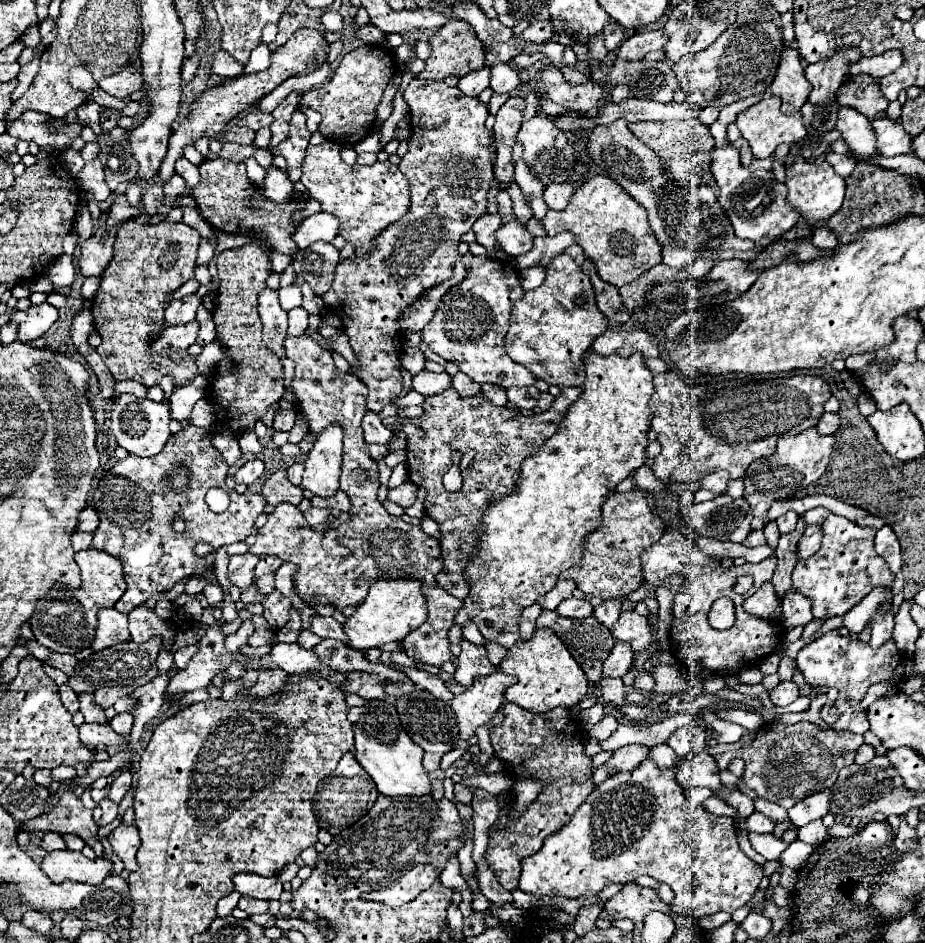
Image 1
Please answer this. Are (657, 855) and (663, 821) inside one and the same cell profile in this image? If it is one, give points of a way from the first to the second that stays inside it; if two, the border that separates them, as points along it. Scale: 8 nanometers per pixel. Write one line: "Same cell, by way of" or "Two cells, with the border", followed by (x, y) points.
Same cell, by way of (664, 838)

